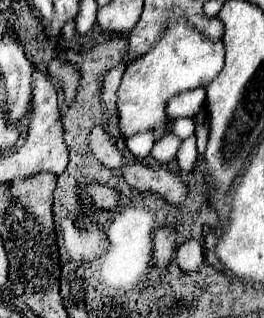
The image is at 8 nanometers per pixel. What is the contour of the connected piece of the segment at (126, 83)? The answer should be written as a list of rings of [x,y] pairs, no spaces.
[[[176,20],[156,42],[156,46],[144,54],[140,60],[130,62],[122,76],[118,88],[118,116],[120,130],[126,138],[136,132],[154,130],[154,126],[166,120],[166,102],[180,92],[208,86],[224,66],[224,46],[222,42],[208,40],[200,36],[188,22]]]

